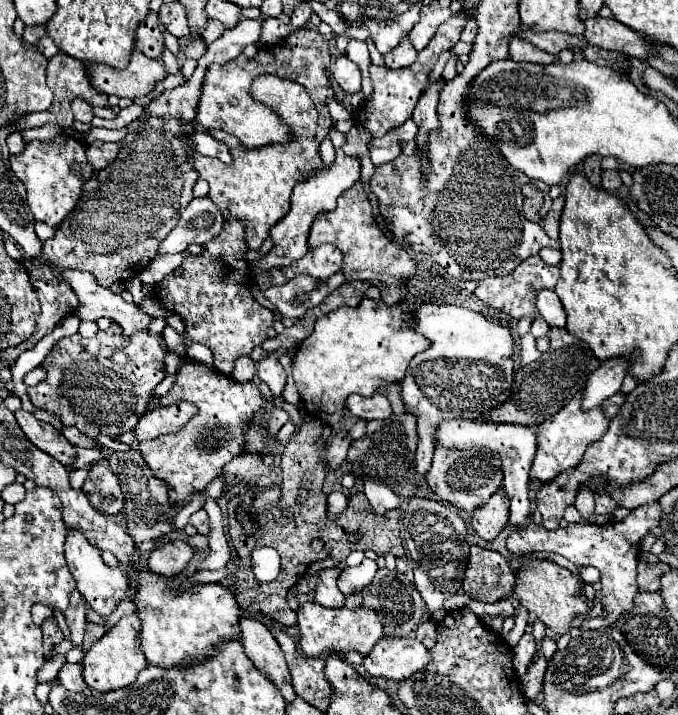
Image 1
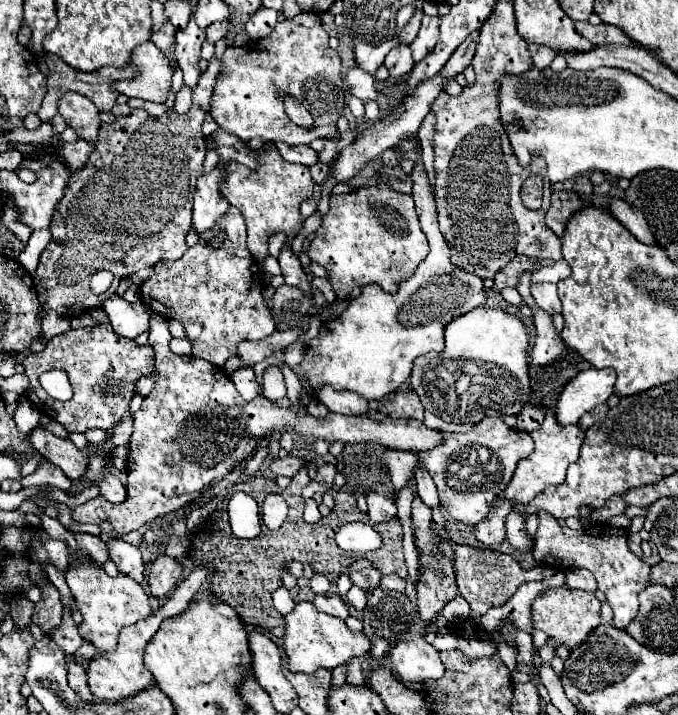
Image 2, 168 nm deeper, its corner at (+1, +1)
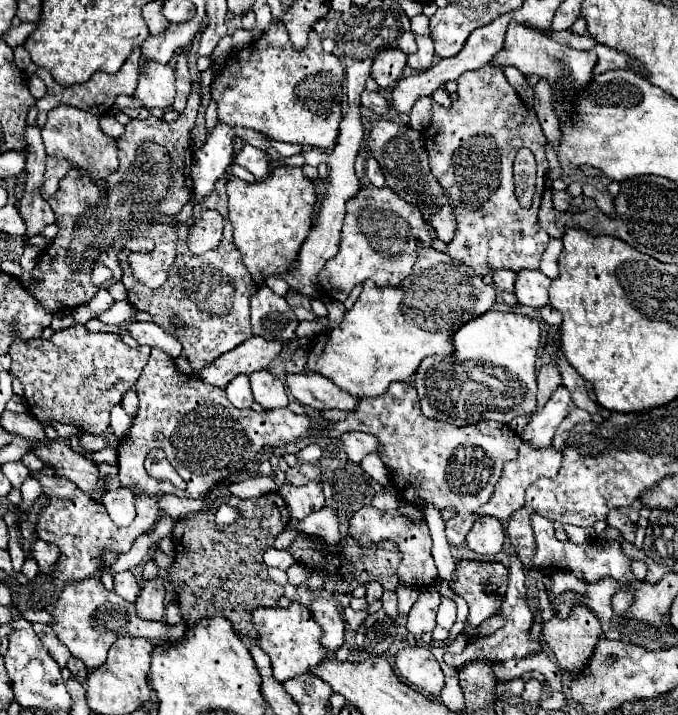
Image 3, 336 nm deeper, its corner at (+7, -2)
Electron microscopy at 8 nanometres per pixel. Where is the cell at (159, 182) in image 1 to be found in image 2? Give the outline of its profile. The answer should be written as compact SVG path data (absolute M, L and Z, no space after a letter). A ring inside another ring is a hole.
M210 60L208 68L202 72L198 86L192 92L192 108L188 114L178 114L168 110L166 114L152 118L146 110L132 110L128 116L120 116L114 124L102 124L94 150L82 170L72 172L62 200L52 216L50 232L52 242L40 256L40 266L36 270L40 286L36 286L48 302L48 308L62 316L78 316L92 308L102 306L105 299L116 294L118 282L126 276L136 274L142 268L154 266L158 260L170 258L178 260L186 252L186 234L192 224L192 200L196 188L196 176L204 172L202 162L206 154L204 134L200 130L206 112L210 110L210 96L214 90L216 76L220 72L220 60ZM100 268L114 274L110 290L103 295L90 292L90 276Z

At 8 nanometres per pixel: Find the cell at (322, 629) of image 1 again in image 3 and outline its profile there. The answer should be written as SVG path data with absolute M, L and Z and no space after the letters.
M290 603L290 607L260 607L258 611L252 613L254 627L260 635L260 647L270 655L272 659L272 669L274 669L274 679L284 683L286 679L304 675L308 667L316 667L324 659L332 657L334 653L322 647L322 627L312 619L310 611L300 605L300 603Z

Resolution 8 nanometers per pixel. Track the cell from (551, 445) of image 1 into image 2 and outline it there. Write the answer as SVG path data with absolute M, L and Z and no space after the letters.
M552 410L546 414L542 426L538 430L534 430L530 436L534 440L534 452L528 458L524 458L524 460L518 462L512 480L510 480L508 488L504 490L504 498L508 498L512 504L528 504L546 486L550 486L550 484L562 484L564 478L566 478L566 468L572 462L578 460L580 444L584 440L584 432L578 426L560 428L560 424L556 424L556 418L554 418Z

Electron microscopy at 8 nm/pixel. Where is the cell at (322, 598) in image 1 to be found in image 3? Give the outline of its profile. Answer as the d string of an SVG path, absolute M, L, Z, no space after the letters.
M318 597L312 601L310 611L312 611L312 617L324 629L322 645L330 651L336 651L344 641L344 617L342 617L336 601L326 599L326 597Z

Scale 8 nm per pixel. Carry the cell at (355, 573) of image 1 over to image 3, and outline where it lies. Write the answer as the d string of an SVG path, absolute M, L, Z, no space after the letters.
M346 607L346 609L342 609L342 615L344 615L346 623L348 623L352 629L356 629L356 627L366 619L368 611L354 611L352 607Z

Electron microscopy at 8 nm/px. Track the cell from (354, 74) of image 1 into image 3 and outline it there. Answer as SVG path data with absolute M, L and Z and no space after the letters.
M364 91L362 97L360 97L360 101L362 101L362 105L364 105L366 109L370 109L370 111L374 111L374 113L378 113L378 115L384 115L384 113L390 111L388 101L386 101L380 93L376 93L376 91Z

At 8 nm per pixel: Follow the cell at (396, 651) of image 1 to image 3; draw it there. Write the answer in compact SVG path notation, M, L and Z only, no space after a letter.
M406 647L394 659L396 673L422 693L436 697L444 687L444 675L436 657L422 647Z

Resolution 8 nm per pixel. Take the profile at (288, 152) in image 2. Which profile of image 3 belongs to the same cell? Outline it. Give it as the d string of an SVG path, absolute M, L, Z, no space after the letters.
M218 123L216 129L210 133L206 145L194 153L192 181L194 181L194 197L198 201L204 201L214 193L216 181L224 177L228 167L232 165L232 159L230 159L232 157L232 137L240 137L260 151L272 149L270 139L254 129L230 127L230 125Z

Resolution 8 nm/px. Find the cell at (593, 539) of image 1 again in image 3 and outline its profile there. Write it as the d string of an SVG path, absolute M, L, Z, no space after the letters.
M534 513L532 515L532 529L534 529L534 537L536 537L536 553L532 557L532 567L534 569L546 569L546 567L552 567L552 569L562 569L562 571L580 571L584 575L584 579L588 583L596 583L598 579L604 579L604 577L612 577L616 579L618 583L622 583L624 587L618 589L614 593L614 599L612 599L612 607L614 607L614 613L616 615L622 615L624 611L630 609L630 603L634 599L634 591L630 589L632 583L638 583L640 579L632 573L632 559L624 555L622 547L618 541L602 541L602 539L594 539L594 541L588 541L584 545L576 545L576 543L562 543L554 537L554 525L552 521L546 521L542 515Z

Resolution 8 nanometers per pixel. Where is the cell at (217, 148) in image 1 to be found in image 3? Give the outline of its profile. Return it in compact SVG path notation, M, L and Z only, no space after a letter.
M242 141L242 149L234 153L233 162L244 167L244 169L248 169L256 179L264 179L270 173L266 153L262 153L260 149L252 147L246 141Z

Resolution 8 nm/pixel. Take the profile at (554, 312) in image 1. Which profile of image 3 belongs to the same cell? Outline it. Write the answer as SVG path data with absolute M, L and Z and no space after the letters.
M522 269L516 279L516 297L520 305L530 305L542 309L548 305L548 287L550 279L542 275L542 271Z

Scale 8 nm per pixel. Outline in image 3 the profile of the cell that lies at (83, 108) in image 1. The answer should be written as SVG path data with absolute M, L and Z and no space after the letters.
M54 107L48 113L46 127L42 131L46 153L52 157L64 157L72 161L72 167L86 169L92 177L106 177L118 169L118 155L114 139L104 135L98 125L98 115L90 115L78 107Z

